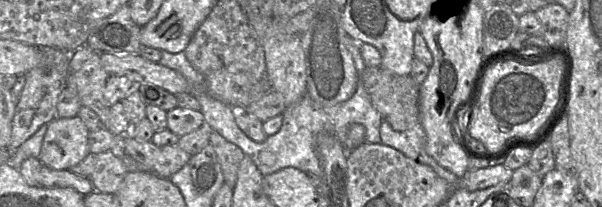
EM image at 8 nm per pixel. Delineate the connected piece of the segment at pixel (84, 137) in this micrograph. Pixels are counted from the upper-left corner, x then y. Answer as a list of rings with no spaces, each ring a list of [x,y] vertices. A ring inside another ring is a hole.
[[[56,117],[47,124],[39,160],[56,170],[70,170],[89,154],[89,129],[76,117]]]

